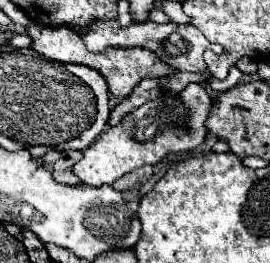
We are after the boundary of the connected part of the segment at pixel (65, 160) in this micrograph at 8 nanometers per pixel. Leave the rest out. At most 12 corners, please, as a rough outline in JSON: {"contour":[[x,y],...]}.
{"contour":[[63,151],[53,163],[53,179],[63,185],[81,185],[73,165],[81,151]]}

